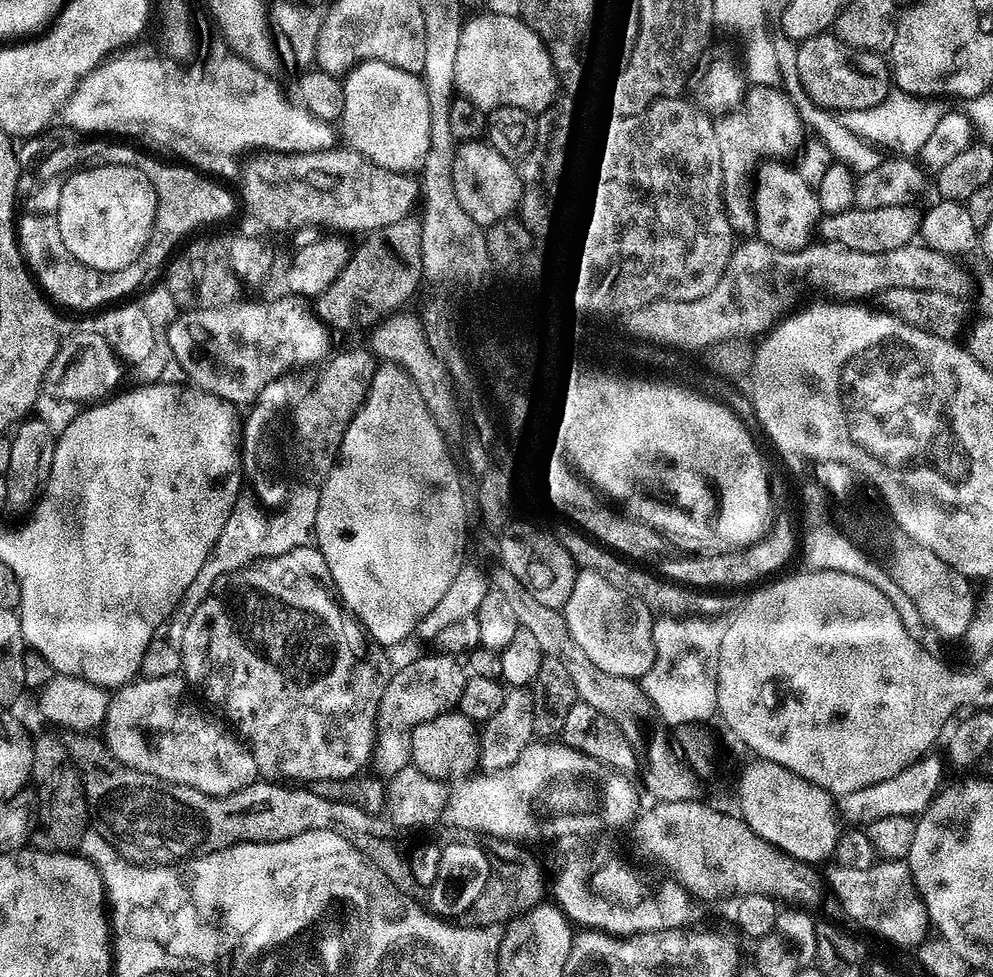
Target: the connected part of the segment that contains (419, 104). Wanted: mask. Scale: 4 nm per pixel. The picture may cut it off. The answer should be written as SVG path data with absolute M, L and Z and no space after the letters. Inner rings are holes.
M371 60L351 68L342 83L344 101L338 128L343 143L366 157L371 164L386 170L405 174L420 170L430 146L431 130L430 104L423 79L415 72Z

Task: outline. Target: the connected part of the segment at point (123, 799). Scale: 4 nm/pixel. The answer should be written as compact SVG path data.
M64 730L58 737L65 750L74 754L72 764L78 770L84 787L91 827L100 832L102 838L110 842L110 846L122 850L124 857L133 864L175 864L235 844L269 844L286 838L298 838L298 834L306 834L310 830L330 830L330 834L346 838L350 846L359 850L375 868L382 870L382 874L386 874L386 878L395 888L406 893L413 891L411 862L406 846L404 848L400 841L401 829L383 815L366 814L366 810L358 810L358 806L350 806L346 802L330 802L330 798L318 798L318 794L314 794L311 787L289 786L284 782L257 782L225 796L202 794L202 790L163 780L154 774L146 774L118 762L118 758L110 754L108 745L99 735L89 734L87 731Z

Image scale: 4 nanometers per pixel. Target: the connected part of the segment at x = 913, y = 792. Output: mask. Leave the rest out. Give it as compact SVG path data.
M936 754L921 756L902 774L894 774L894 778L886 778L886 782L874 782L874 786L865 786L862 790L850 790L850 794L839 797L838 816L845 820L848 826L867 826L878 822L878 818L894 818L895 816L919 817L925 812L928 804L942 787L940 775L945 765L936 757Z

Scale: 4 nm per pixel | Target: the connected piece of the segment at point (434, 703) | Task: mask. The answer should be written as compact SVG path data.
M435 655L420 656L405 668L397 667L388 680L376 711L376 744L370 761L371 771L377 777L391 778L412 763L410 738L414 726L422 726L422 722L430 722L430 718L453 711L460 703L469 677L465 665L455 655Z

